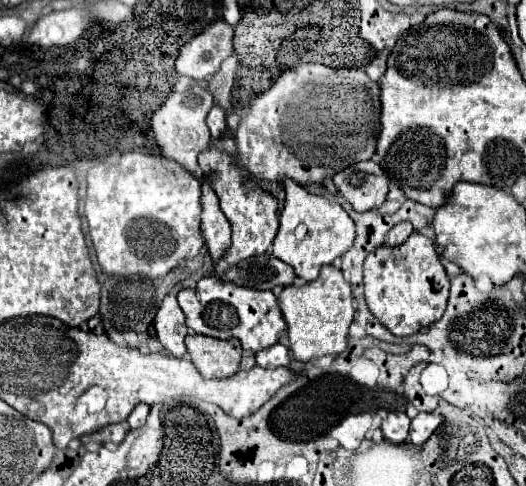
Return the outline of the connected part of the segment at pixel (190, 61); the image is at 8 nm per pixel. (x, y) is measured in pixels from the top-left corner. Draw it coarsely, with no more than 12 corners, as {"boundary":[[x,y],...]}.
{"boundary":[[215,20],[179,50],[175,70],[211,78],[231,54],[233,28]]}

